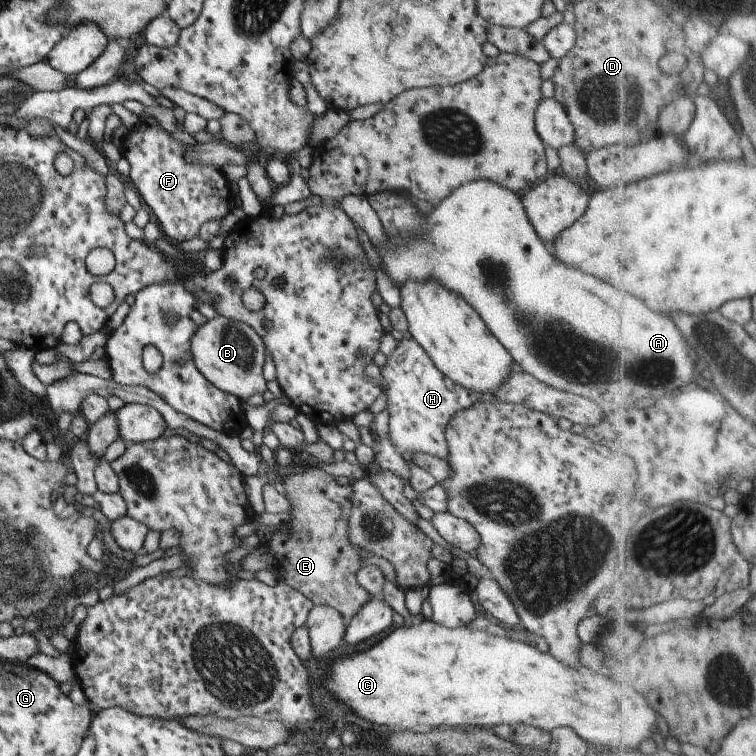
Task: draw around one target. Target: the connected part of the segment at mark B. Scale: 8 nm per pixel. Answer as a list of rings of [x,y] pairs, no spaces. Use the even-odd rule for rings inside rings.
[[[222,315],[197,327],[190,343],[195,369],[218,390],[245,403],[252,395],[261,395],[267,382],[262,376],[263,344],[255,332],[242,321],[231,321]]]

